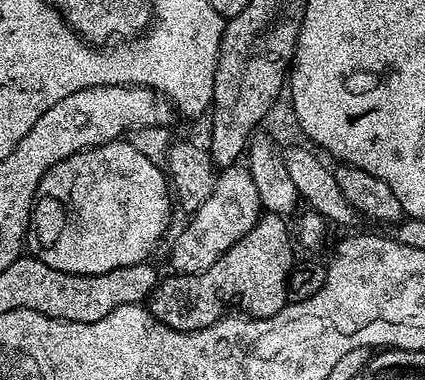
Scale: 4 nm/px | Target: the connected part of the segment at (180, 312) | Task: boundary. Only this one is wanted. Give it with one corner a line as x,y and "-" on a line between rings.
263,213
236,244
212,268
195,274
171,273
155,286
148,309
156,320
174,330
199,330
216,324
233,302
239,302
247,315
271,318
288,305
286,285
296,265
295,243
287,219
281,214

